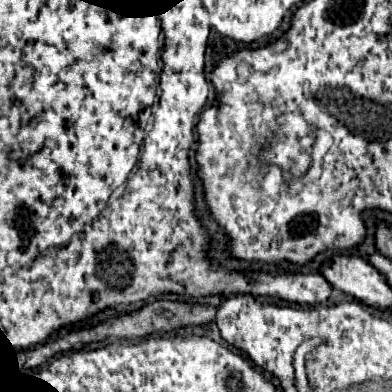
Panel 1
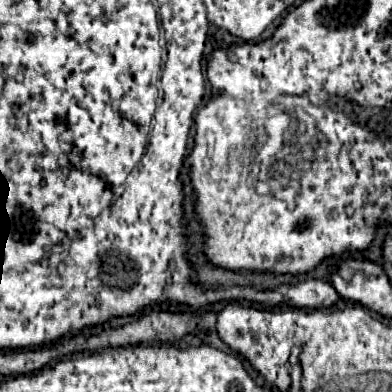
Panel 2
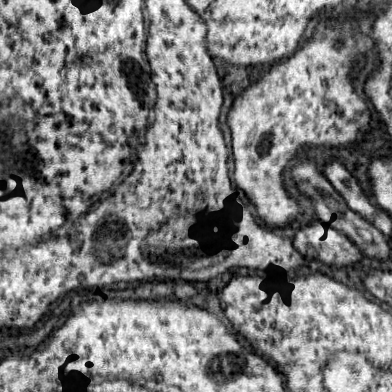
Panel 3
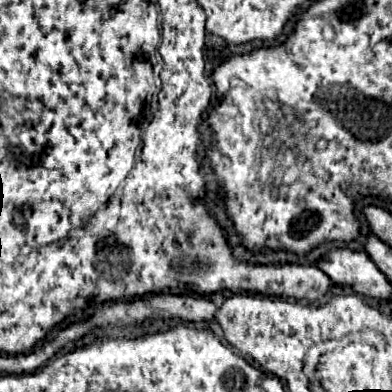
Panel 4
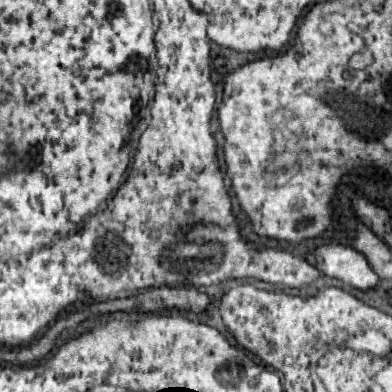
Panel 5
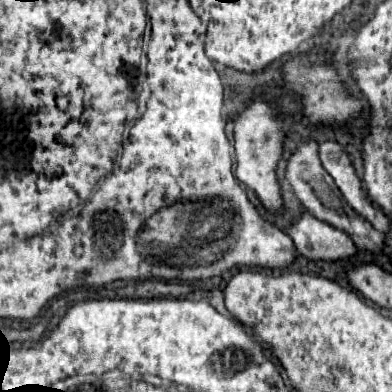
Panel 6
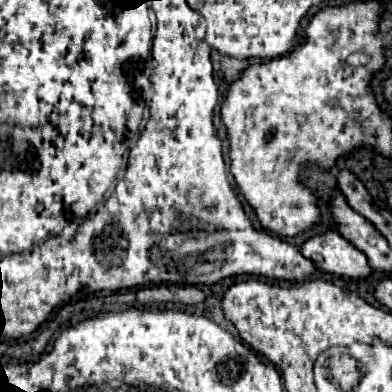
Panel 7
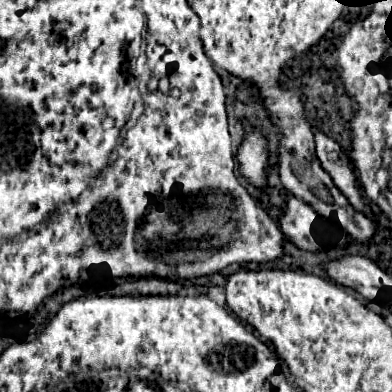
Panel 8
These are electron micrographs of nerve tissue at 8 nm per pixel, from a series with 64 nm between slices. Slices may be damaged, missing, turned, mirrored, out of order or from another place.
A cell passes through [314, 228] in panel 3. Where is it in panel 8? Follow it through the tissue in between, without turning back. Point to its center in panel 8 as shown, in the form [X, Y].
[301, 223]

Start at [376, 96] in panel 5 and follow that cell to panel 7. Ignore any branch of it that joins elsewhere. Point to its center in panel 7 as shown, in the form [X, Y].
[306, 108]

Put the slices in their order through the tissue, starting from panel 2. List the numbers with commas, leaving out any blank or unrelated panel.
2, 1, 4, 5, 7, 3, 6, 8

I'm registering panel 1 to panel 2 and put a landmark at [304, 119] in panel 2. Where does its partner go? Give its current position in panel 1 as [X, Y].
[304, 119]

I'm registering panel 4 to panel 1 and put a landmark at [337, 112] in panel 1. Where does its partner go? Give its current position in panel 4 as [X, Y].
[336, 111]

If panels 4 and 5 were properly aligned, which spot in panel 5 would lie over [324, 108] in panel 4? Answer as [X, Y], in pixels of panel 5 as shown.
[325, 109]

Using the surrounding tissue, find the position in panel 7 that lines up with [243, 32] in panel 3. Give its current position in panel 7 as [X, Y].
[240, 32]

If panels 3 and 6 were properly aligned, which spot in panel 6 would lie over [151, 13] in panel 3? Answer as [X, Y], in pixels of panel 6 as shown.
[156, 16]

